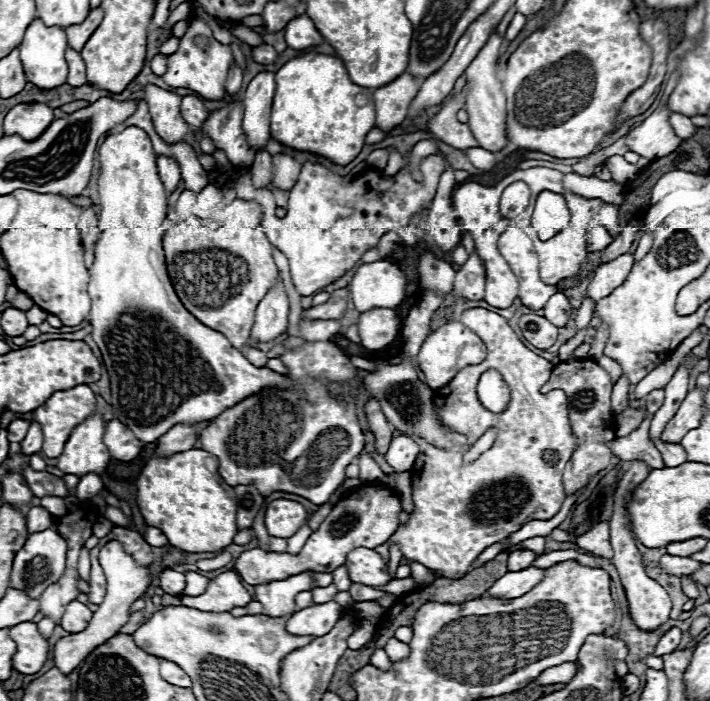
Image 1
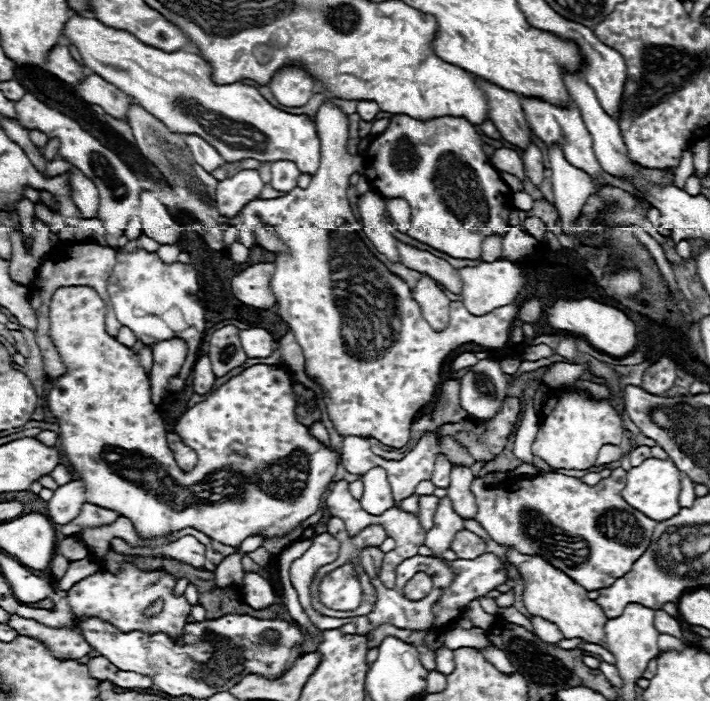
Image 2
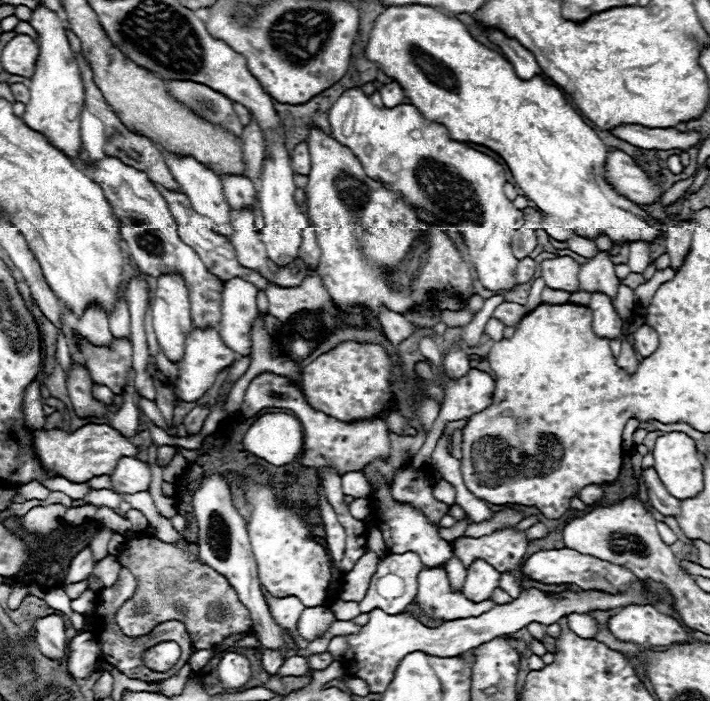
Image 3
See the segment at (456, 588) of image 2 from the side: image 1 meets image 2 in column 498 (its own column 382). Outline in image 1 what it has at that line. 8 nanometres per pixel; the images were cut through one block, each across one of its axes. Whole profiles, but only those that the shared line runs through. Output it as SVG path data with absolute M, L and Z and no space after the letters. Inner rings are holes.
M356 548L346 556L344 566L348 568L350 580L366 586L384 586L392 578L388 576L388 566L382 556L370 548Z

